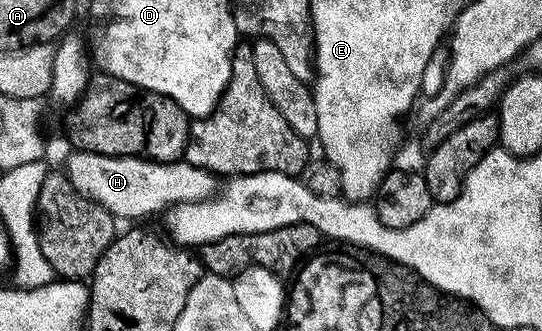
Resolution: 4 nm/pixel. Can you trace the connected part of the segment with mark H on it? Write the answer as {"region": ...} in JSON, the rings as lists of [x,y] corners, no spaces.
{"region":[[[97,152],[71,153],[66,175],[86,198],[100,204],[114,218],[136,222],[139,216],[175,208],[177,204],[193,204],[208,200],[218,191],[217,177],[198,166],[183,162],[160,164],[156,160],[142,160],[139,156],[103,156]]]}

